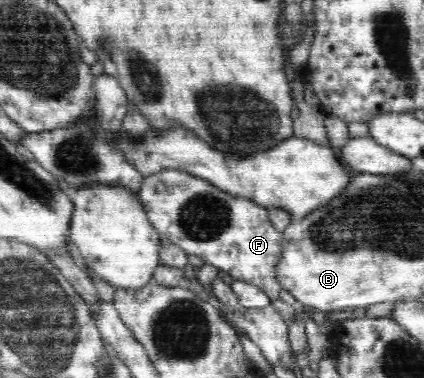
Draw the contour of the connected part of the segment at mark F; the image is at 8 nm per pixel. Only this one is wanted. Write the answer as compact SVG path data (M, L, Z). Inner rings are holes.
M163 169L147 176L138 196L161 241L201 257L209 265L226 271L234 280L256 285L272 301L279 299L282 289L275 267L281 261L283 234L271 224L268 208L253 200L232 196L206 179L179 169Z

